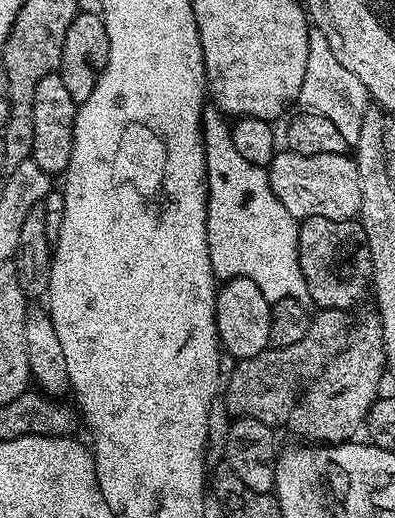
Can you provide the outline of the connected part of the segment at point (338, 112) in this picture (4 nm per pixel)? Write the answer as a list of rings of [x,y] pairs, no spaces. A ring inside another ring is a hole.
[[[324,37],[313,39],[309,43],[309,63],[305,63],[305,83],[301,83],[298,104],[310,112],[325,115],[337,126],[337,131],[345,135],[348,146],[353,147],[361,135],[361,123],[369,108],[369,94],[365,83],[348,71],[337,55],[333,55],[333,47]]]

